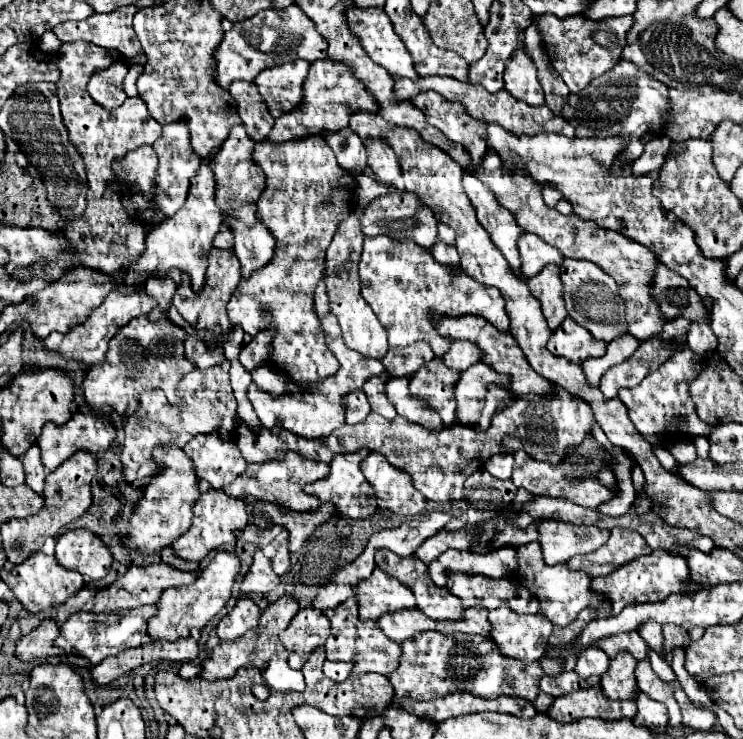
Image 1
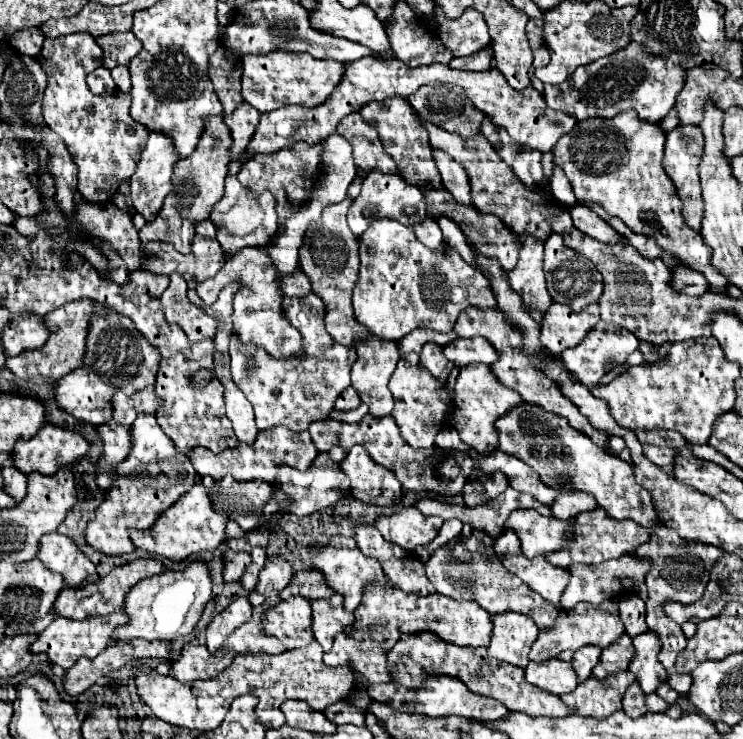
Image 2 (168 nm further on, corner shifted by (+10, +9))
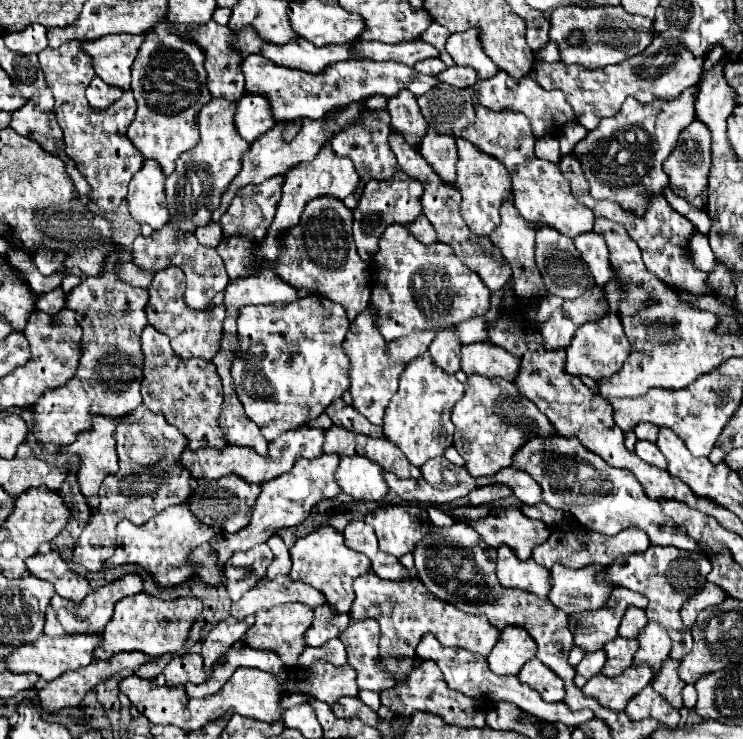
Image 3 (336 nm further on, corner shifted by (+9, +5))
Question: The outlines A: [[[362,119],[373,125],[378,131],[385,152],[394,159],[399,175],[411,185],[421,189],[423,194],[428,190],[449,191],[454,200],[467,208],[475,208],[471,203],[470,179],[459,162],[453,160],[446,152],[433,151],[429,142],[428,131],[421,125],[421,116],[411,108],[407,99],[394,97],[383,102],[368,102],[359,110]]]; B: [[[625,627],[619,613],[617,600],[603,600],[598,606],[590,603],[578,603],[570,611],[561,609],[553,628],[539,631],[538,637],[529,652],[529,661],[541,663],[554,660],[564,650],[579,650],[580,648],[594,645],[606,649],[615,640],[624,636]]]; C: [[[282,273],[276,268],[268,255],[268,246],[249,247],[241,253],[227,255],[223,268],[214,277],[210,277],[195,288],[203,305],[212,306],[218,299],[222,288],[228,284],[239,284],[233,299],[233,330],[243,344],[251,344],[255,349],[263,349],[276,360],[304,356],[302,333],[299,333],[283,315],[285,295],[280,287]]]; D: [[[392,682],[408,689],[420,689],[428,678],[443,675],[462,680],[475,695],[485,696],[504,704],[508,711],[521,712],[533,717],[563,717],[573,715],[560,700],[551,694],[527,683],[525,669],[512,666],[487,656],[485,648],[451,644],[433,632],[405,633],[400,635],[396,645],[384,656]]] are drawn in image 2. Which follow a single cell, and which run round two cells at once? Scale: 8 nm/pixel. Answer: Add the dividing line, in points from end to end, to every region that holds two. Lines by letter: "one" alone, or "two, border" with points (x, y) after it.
A: two, border (433, 151), (432, 155), (444, 189)
B: one
C: one
D: one

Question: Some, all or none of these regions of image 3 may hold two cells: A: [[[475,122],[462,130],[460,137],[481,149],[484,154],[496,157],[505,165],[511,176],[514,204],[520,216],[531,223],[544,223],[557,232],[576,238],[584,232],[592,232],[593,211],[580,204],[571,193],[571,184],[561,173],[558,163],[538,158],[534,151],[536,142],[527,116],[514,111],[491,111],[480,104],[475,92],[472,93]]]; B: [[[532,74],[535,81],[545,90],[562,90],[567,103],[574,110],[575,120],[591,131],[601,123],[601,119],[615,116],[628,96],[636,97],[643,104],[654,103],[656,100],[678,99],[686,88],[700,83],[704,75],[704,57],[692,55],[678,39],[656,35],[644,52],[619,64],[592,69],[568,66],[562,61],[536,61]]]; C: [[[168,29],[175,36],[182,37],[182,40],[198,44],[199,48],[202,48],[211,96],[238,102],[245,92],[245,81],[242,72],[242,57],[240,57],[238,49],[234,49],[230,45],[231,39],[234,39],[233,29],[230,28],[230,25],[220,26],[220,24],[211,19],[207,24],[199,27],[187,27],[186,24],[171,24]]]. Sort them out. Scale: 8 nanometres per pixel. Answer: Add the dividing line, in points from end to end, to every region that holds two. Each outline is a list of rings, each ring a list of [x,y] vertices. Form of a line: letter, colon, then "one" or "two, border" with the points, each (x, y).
A: one
B: one
C: one

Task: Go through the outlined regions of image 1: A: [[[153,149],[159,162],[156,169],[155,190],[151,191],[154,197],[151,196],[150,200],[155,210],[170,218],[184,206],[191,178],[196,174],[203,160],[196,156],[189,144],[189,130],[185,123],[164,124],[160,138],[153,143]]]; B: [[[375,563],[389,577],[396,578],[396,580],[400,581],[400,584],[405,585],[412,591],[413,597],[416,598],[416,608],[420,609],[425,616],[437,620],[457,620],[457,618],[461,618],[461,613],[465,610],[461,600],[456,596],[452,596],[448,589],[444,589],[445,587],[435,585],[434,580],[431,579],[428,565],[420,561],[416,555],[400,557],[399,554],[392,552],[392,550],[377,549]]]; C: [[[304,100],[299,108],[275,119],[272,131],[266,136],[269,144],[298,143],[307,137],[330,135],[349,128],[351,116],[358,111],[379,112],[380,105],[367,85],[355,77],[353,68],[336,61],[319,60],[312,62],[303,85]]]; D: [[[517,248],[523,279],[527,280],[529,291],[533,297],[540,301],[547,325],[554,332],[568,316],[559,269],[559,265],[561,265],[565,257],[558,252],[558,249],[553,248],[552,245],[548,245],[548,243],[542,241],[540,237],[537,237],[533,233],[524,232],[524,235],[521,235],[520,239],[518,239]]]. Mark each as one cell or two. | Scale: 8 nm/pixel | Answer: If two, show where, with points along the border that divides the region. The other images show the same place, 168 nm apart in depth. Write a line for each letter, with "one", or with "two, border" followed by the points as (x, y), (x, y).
A: one
B: one
C: one
D: two, border (558, 266), (554, 262), (549, 262), (534, 276), (526, 279)

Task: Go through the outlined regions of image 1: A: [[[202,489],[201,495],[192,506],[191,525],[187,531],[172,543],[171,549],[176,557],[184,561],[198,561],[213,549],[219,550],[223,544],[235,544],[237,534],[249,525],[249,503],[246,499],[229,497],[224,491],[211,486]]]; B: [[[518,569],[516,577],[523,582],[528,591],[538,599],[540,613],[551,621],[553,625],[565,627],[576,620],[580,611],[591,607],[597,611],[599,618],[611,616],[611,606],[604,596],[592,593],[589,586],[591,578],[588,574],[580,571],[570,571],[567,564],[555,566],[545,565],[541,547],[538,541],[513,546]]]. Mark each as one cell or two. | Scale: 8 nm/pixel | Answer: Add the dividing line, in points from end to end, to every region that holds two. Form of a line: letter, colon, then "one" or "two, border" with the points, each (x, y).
A: one
B: one

